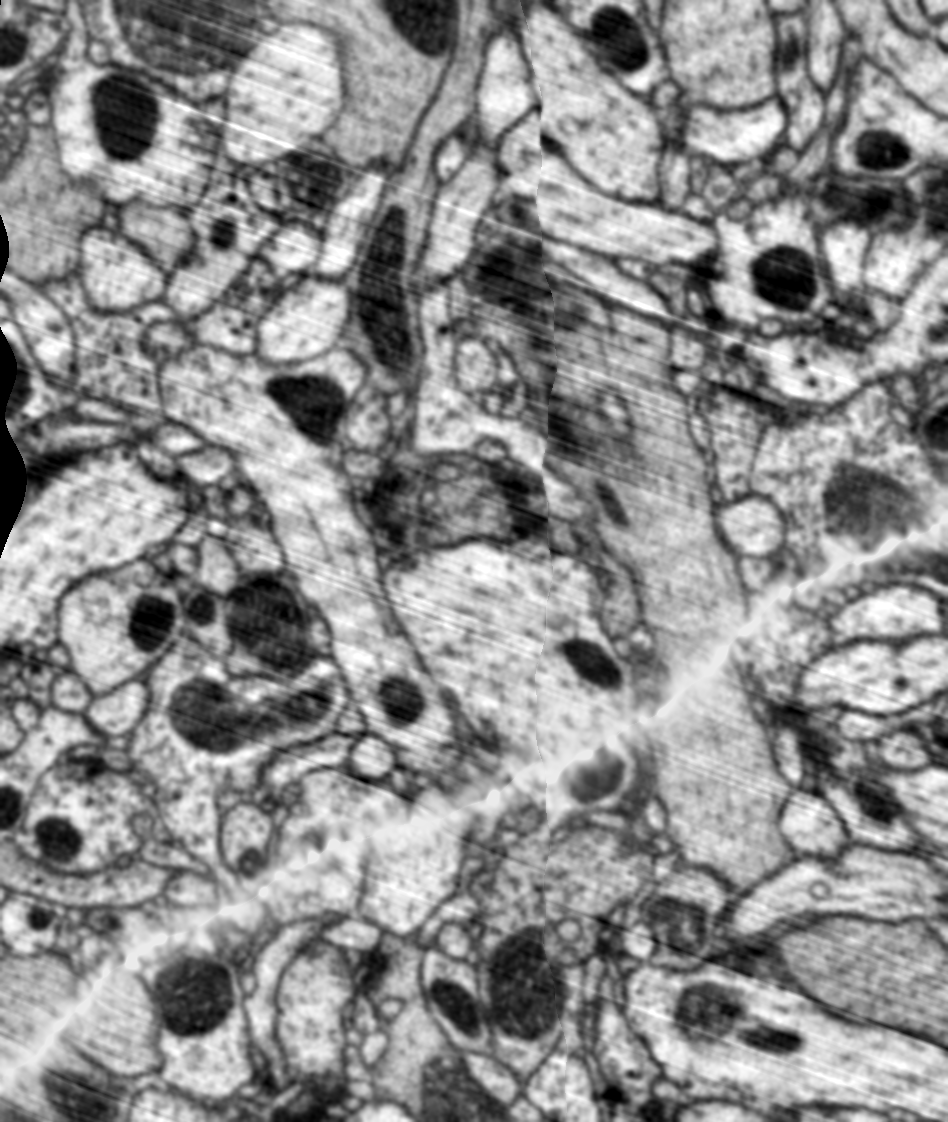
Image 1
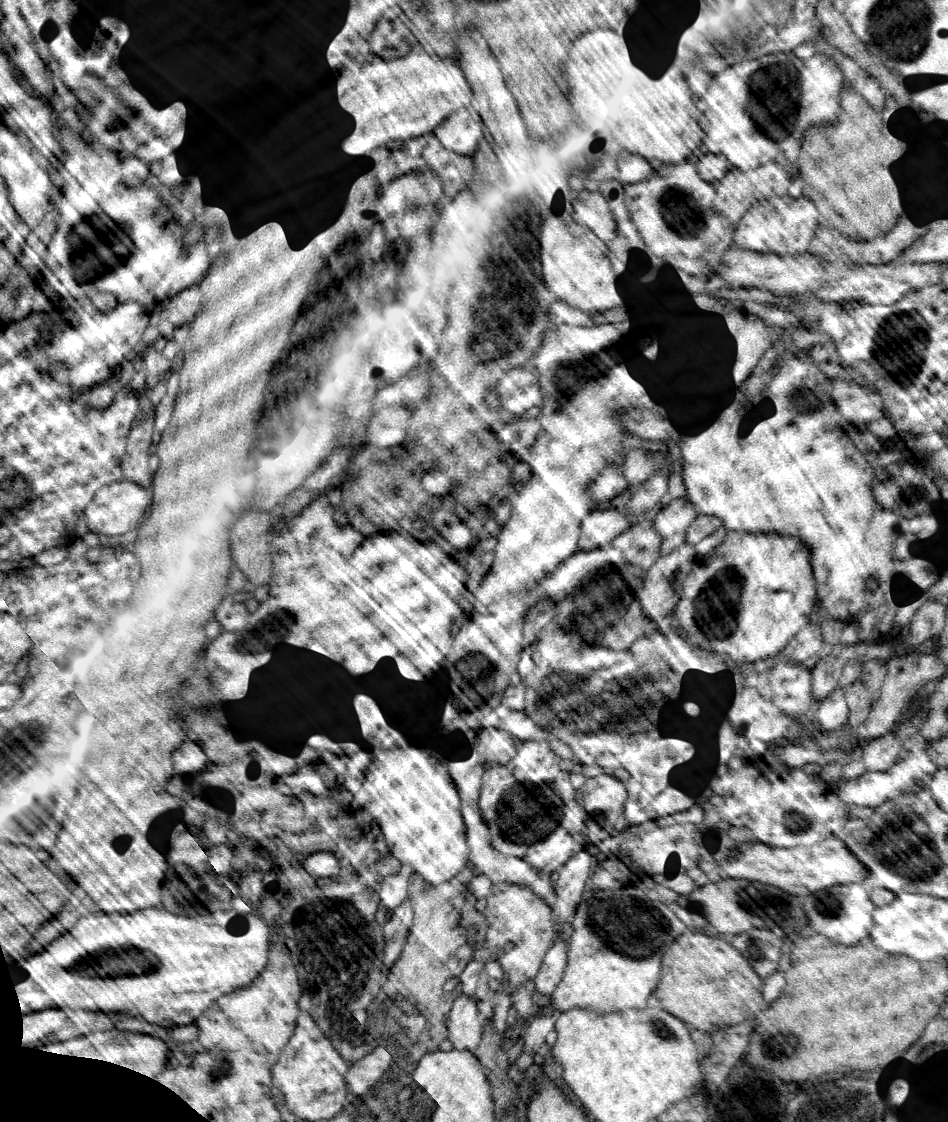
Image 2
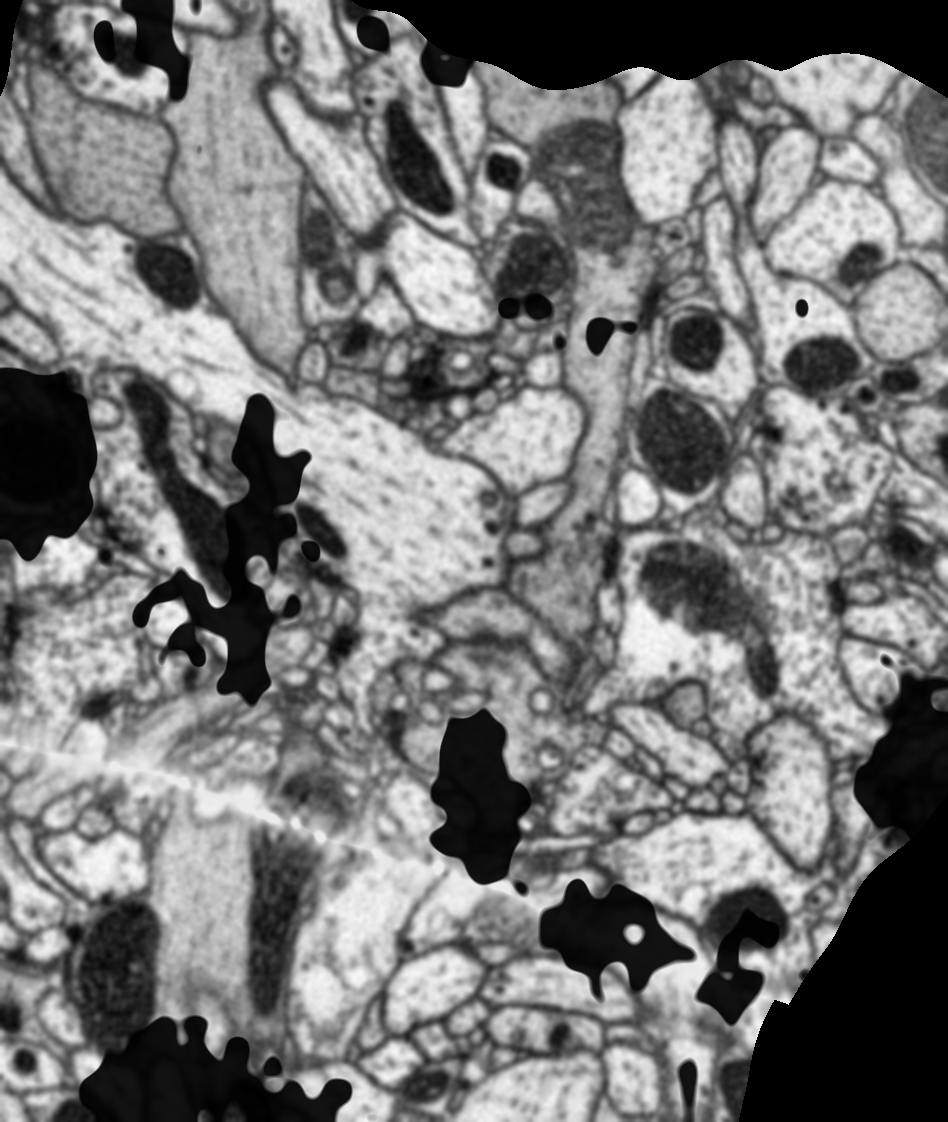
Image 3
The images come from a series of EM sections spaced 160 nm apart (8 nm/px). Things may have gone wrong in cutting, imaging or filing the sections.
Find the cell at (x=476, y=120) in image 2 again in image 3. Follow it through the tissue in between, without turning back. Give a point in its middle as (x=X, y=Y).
(x=396, y=1059)

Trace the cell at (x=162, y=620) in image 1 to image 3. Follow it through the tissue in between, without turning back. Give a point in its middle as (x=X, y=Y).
(x=792, y=781)

